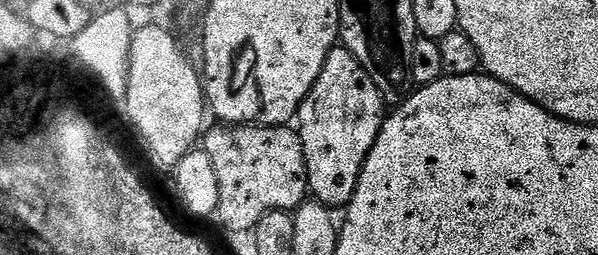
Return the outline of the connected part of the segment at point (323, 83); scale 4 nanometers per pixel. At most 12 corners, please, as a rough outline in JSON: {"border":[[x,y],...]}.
{"border":[[350,50],[300,103],[311,199],[347,209],[386,119]]}

